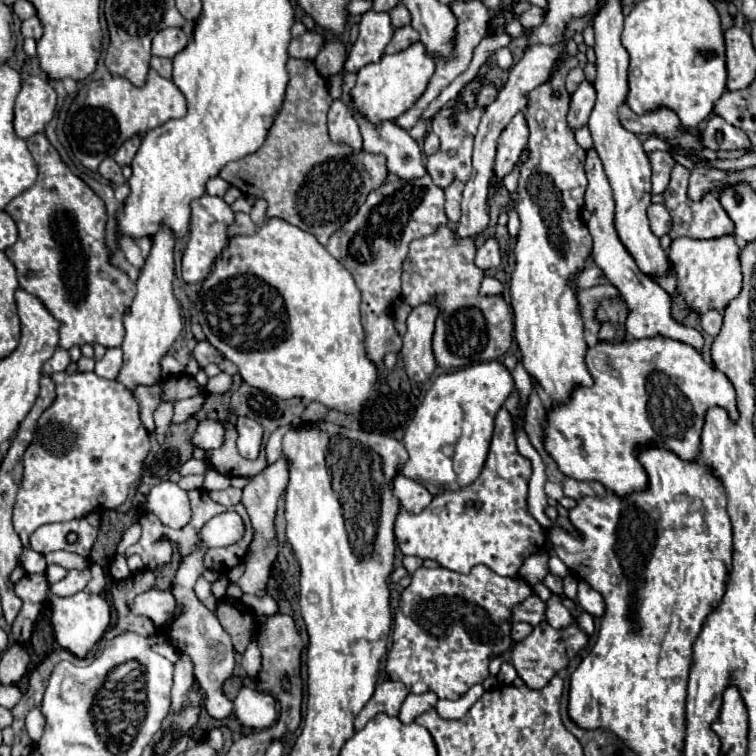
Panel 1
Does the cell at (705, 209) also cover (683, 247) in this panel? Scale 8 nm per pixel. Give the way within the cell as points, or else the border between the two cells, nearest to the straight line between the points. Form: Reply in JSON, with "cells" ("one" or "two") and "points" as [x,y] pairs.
{"cells":"two","points":[[672,240],[679,239],[679,237],[690,237],[691,239],[709,240],[718,239],[719,237],[725,237],[725,235],[734,236]]}

